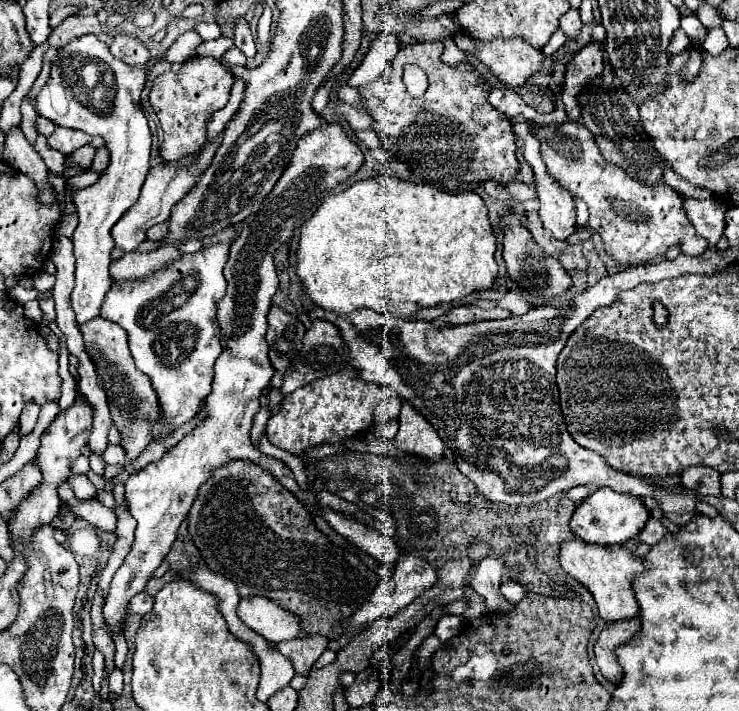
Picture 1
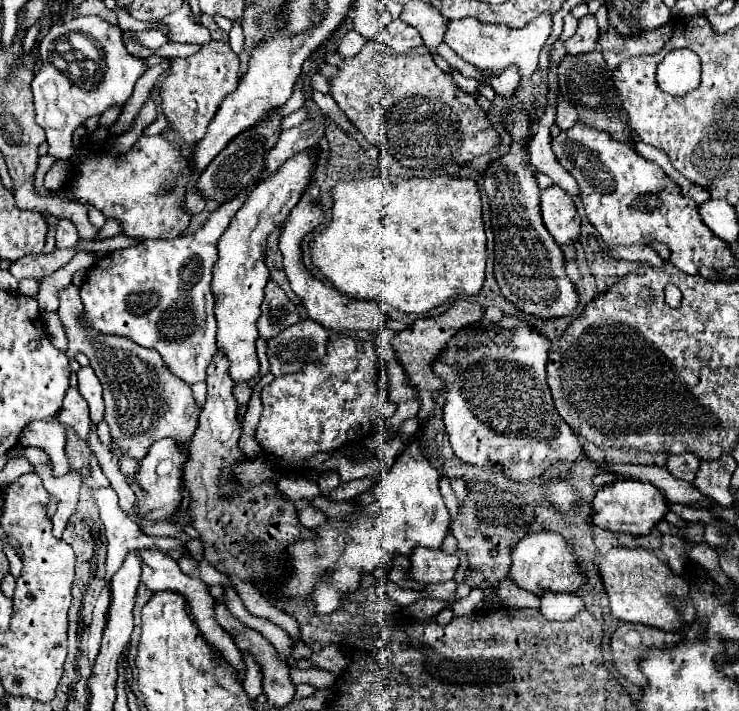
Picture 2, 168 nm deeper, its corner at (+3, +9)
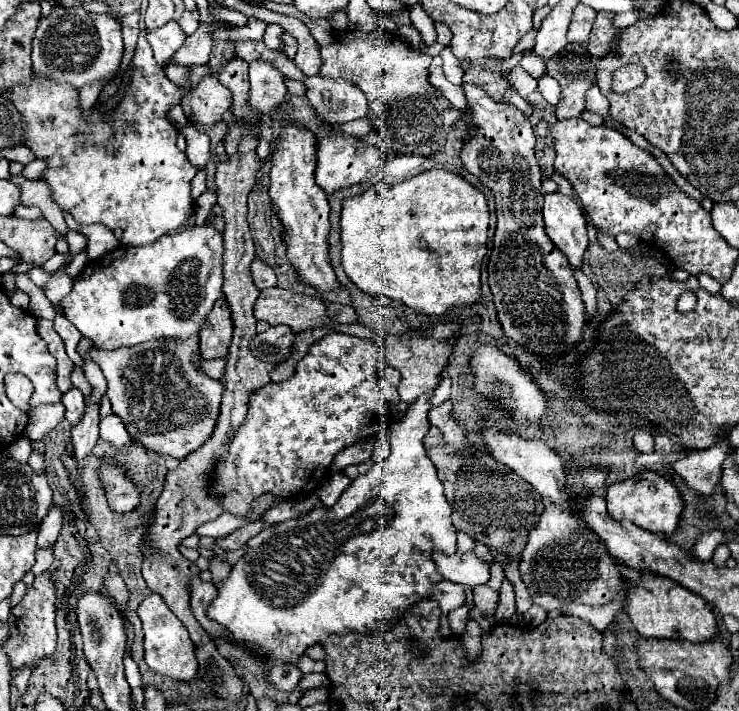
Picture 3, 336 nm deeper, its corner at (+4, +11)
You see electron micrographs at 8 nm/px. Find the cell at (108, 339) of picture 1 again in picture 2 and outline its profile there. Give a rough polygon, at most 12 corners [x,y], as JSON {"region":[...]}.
{"region":[[76,286],[60,292],[68,350],[104,386],[116,458],[198,426],[186,382],[156,350],[80,326]]}

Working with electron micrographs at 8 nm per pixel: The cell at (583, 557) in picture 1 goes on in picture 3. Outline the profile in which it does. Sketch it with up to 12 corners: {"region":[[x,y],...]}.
{"region":[[641,572],[627,614],[643,638],[707,642],[719,634],[703,598]]}

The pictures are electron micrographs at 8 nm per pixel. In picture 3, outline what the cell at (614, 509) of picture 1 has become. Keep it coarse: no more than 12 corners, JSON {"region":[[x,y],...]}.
{"region":[[645,470],[607,488],[607,508],[671,536],[685,504],[663,474]]}

